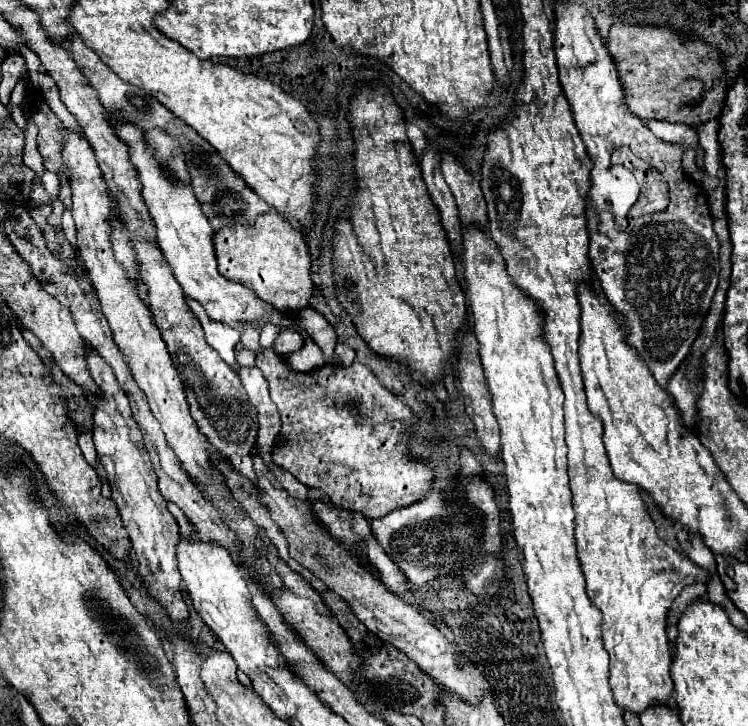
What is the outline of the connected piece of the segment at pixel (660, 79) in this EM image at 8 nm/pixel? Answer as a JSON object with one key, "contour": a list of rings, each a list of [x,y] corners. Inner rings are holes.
{"contour":[[[614,22],[608,32],[608,50],[614,58],[618,78],[624,90],[624,104],[642,120],[668,120],[682,124],[700,124],[718,118],[726,98],[726,76],[720,66],[720,56],[708,44],[680,38],[680,34],[656,26],[630,26]]]}

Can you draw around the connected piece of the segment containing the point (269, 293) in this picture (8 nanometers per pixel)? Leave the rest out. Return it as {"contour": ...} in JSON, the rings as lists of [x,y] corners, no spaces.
{"contour":[[[266,212],[256,218],[256,224],[234,224],[214,234],[214,250],[218,272],[256,292],[256,296],[278,310],[300,310],[308,306],[312,296],[310,252],[302,232],[276,212]]]}

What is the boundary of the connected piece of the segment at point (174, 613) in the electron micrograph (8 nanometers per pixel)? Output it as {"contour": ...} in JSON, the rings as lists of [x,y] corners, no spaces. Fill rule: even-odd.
{"contour":[[[94,348],[86,350],[86,366],[92,380],[100,388],[98,396],[94,396],[96,404],[94,404],[94,414],[92,414],[94,446],[108,474],[112,500],[116,502],[120,510],[122,524],[128,530],[132,550],[140,562],[138,572],[144,578],[144,586],[148,594],[158,598],[158,602],[168,610],[168,614],[174,620],[186,620],[188,606],[184,604],[184,598],[182,598],[182,578],[178,576],[178,568],[174,560],[174,538],[170,536],[170,528],[174,528],[174,518],[166,508],[166,500],[158,492],[158,482],[150,466],[150,456],[144,450],[142,432],[132,420],[128,398],[122,392],[120,384],[116,382],[112,368]]]}

